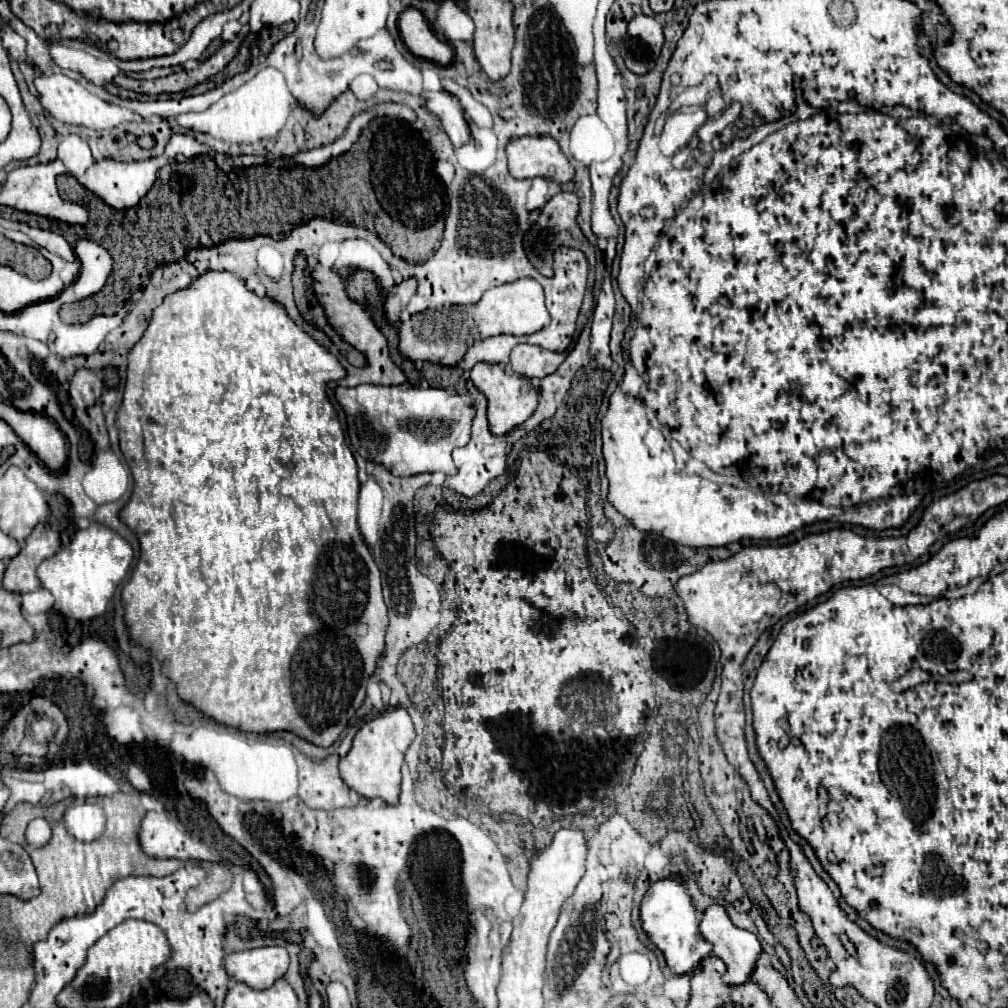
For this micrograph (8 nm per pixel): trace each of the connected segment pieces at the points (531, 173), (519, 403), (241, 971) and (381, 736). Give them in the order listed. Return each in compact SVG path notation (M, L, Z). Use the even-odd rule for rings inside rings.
M550 135L512 139L506 153L510 175L516 179L544 177L562 185L574 177L574 167Z
M476 363L470 371L470 379L488 399L488 421L494 435L506 435L520 427L538 407L538 391L530 385L530 379L518 373L506 373L500 363Z
M272 945L272 947L258 947L250 951L240 951L240 953L230 953L228 963L228 973L238 979L248 983L252 989L268 989L274 985L274 981L282 979L288 971L290 965L290 955L284 947Z
M392 707L378 713L374 719L364 723L354 735L352 749L346 757L340 759L340 777L342 781L360 793L366 799L380 797L386 803L398 803L400 793L400 767L404 753L414 739L414 725L404 707Z

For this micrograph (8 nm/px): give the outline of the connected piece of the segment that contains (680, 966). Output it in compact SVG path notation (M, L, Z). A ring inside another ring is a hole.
M668 875L666 879L652 883L640 905L640 919L650 941L664 951L668 967L678 975L692 973L700 959L712 953L712 943L708 943L700 933L700 917L682 875Z

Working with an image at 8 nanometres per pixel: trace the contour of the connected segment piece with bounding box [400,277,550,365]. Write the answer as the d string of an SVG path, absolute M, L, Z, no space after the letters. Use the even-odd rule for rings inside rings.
M526 277L488 289L478 303L454 309L452 313L448 311L448 315L442 317L442 321L424 321L424 313L412 315L410 321L412 329L400 329L402 355L406 355L412 361L426 359L442 365L458 365L474 341L500 333L530 335L548 325L550 315L544 307L542 285L536 279Z

